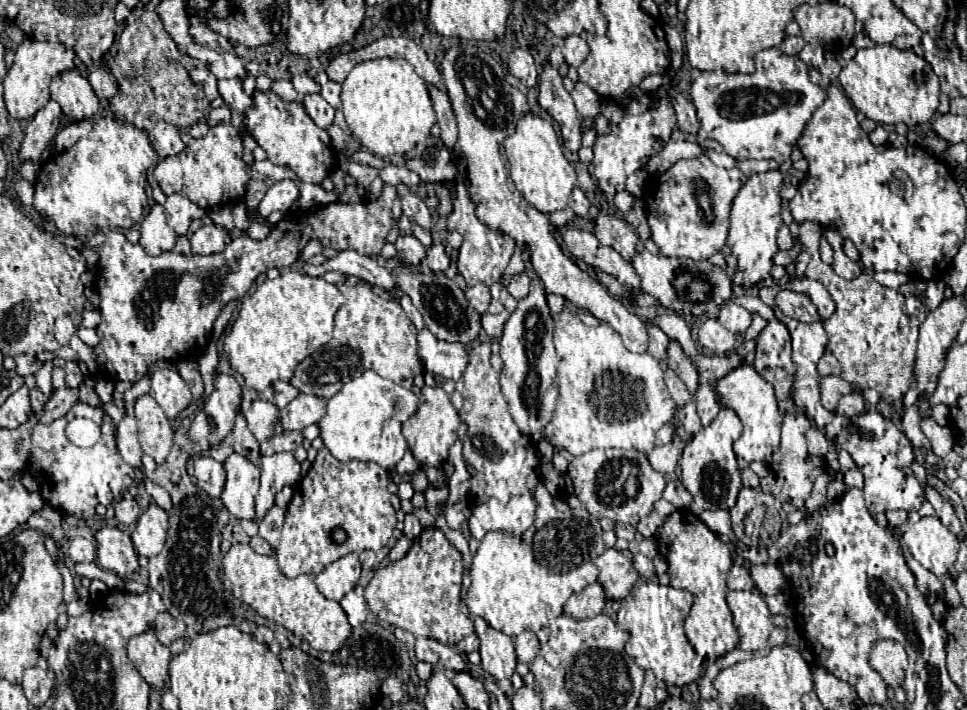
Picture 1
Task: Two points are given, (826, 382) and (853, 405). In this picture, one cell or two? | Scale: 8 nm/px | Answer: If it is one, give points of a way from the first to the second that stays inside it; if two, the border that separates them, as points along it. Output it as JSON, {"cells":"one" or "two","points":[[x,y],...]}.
{"cells":"two","points":[[836,412],[837,405],[839,404],[839,399],[841,399],[843,395],[848,395],[849,393],[855,392],[856,390]]}

